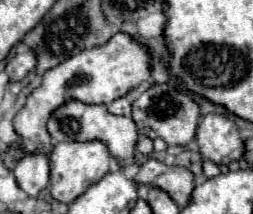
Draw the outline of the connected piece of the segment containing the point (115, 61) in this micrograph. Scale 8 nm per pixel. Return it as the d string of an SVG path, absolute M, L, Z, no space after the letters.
M118 32L106 44L94 46L90 50L82 50L80 54L64 60L60 66L48 70L44 74L44 82L36 88L26 102L26 120L16 122L16 132L22 138L22 150L18 150L16 158L22 158L26 150L30 152L50 152L50 134L46 130L46 122L50 114L62 106L66 100L76 98L86 104L110 104L116 98L126 96L142 82L146 82L152 74L152 62L148 46L136 42L130 34Z

